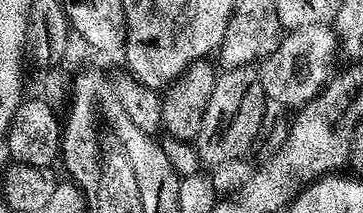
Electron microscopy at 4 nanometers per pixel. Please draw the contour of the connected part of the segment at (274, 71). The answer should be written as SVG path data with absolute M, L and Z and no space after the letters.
M328 28L296 32L285 37L278 49L258 66L258 81L264 89L265 99L269 103L277 102L280 106L289 106L292 110L315 103L321 90L333 77L336 46L338 47L337 35Z

